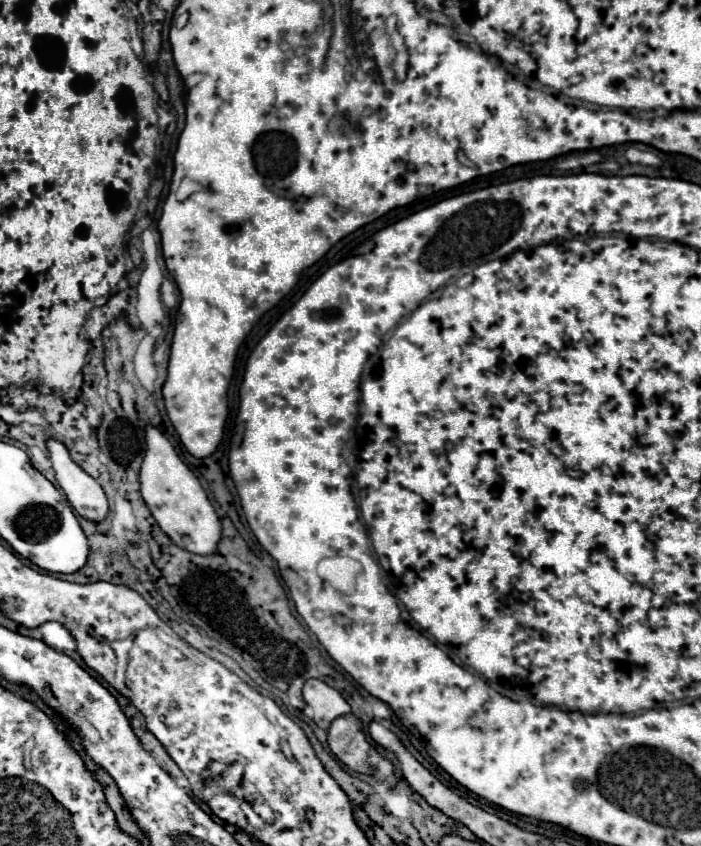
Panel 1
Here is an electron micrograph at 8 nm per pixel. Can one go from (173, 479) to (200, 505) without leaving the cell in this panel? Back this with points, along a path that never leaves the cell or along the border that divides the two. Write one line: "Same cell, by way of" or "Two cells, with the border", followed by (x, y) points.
Same cell, by way of (187, 490)

